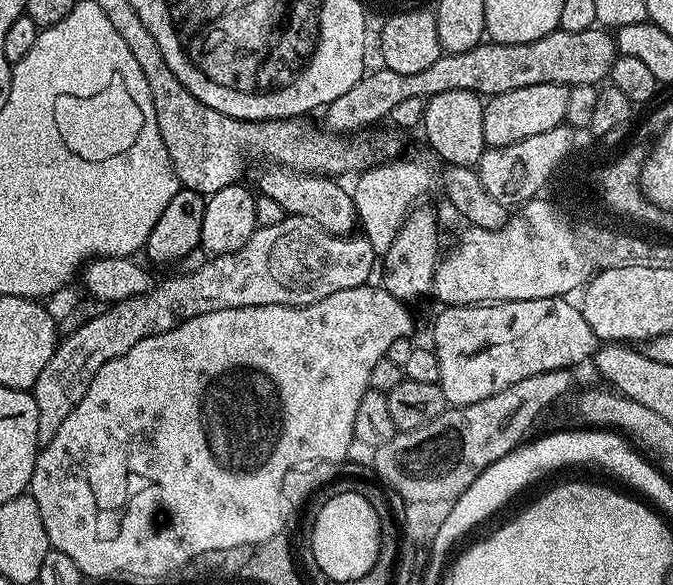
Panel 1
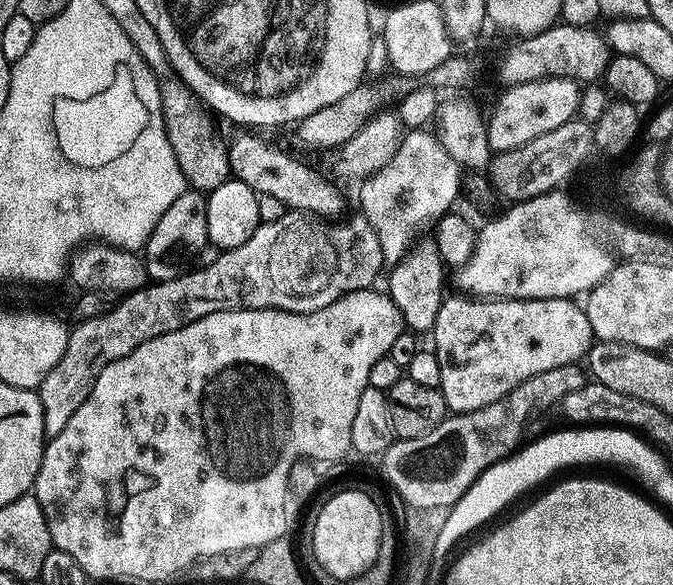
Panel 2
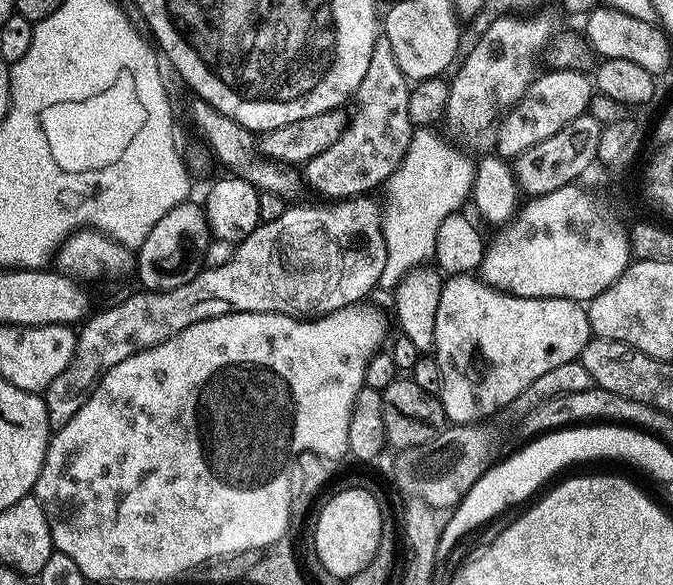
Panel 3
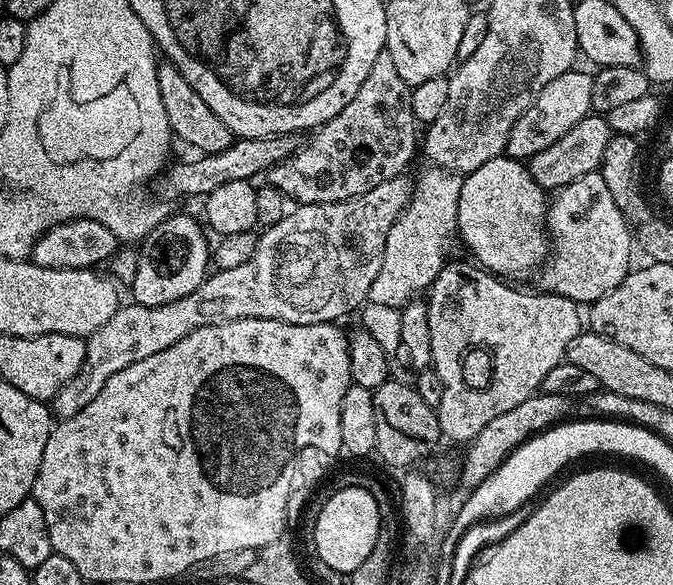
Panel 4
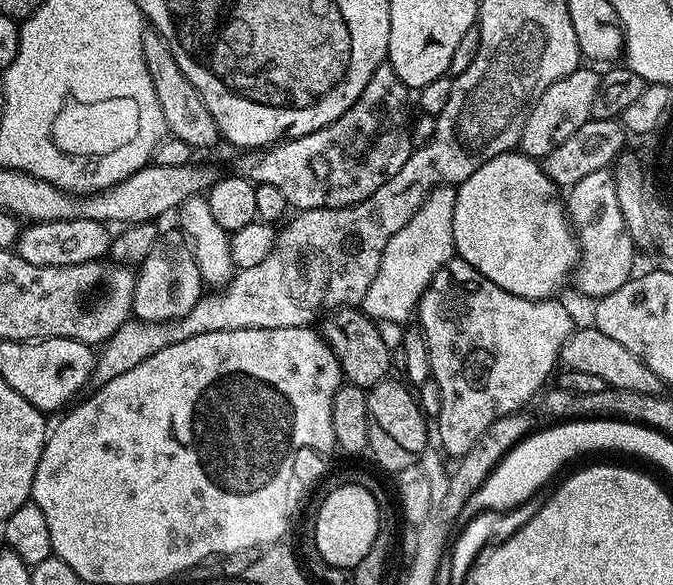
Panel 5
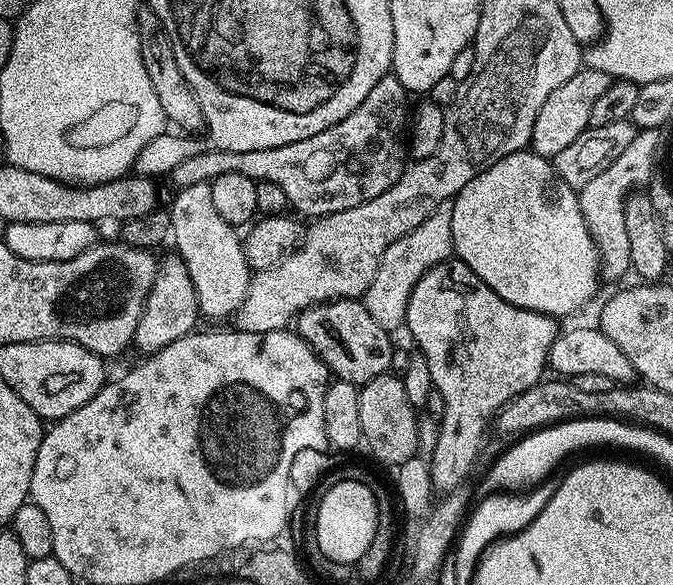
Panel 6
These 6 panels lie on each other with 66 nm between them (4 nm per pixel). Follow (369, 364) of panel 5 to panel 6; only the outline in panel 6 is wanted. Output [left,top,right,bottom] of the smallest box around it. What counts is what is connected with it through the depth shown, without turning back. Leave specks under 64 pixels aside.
[294,300,394,386]

